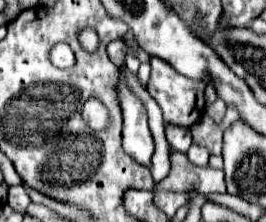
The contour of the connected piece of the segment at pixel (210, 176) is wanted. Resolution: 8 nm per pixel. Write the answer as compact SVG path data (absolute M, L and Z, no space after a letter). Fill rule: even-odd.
M172 151L170 161L172 161L170 175L164 181L156 183L154 191L190 191L190 189L196 189L204 195L226 193L224 171L212 169L212 167L196 167L180 151Z

